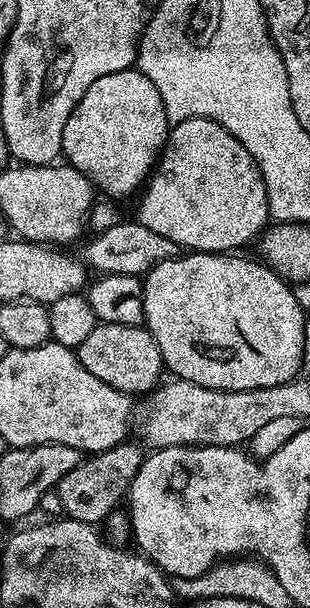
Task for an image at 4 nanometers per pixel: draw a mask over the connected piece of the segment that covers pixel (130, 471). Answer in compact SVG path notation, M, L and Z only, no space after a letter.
M125 441L105 451L89 454L60 479L54 488L54 495L60 498L60 507L68 514L69 520L100 525L125 502L128 489L146 458L145 448L137 443Z

